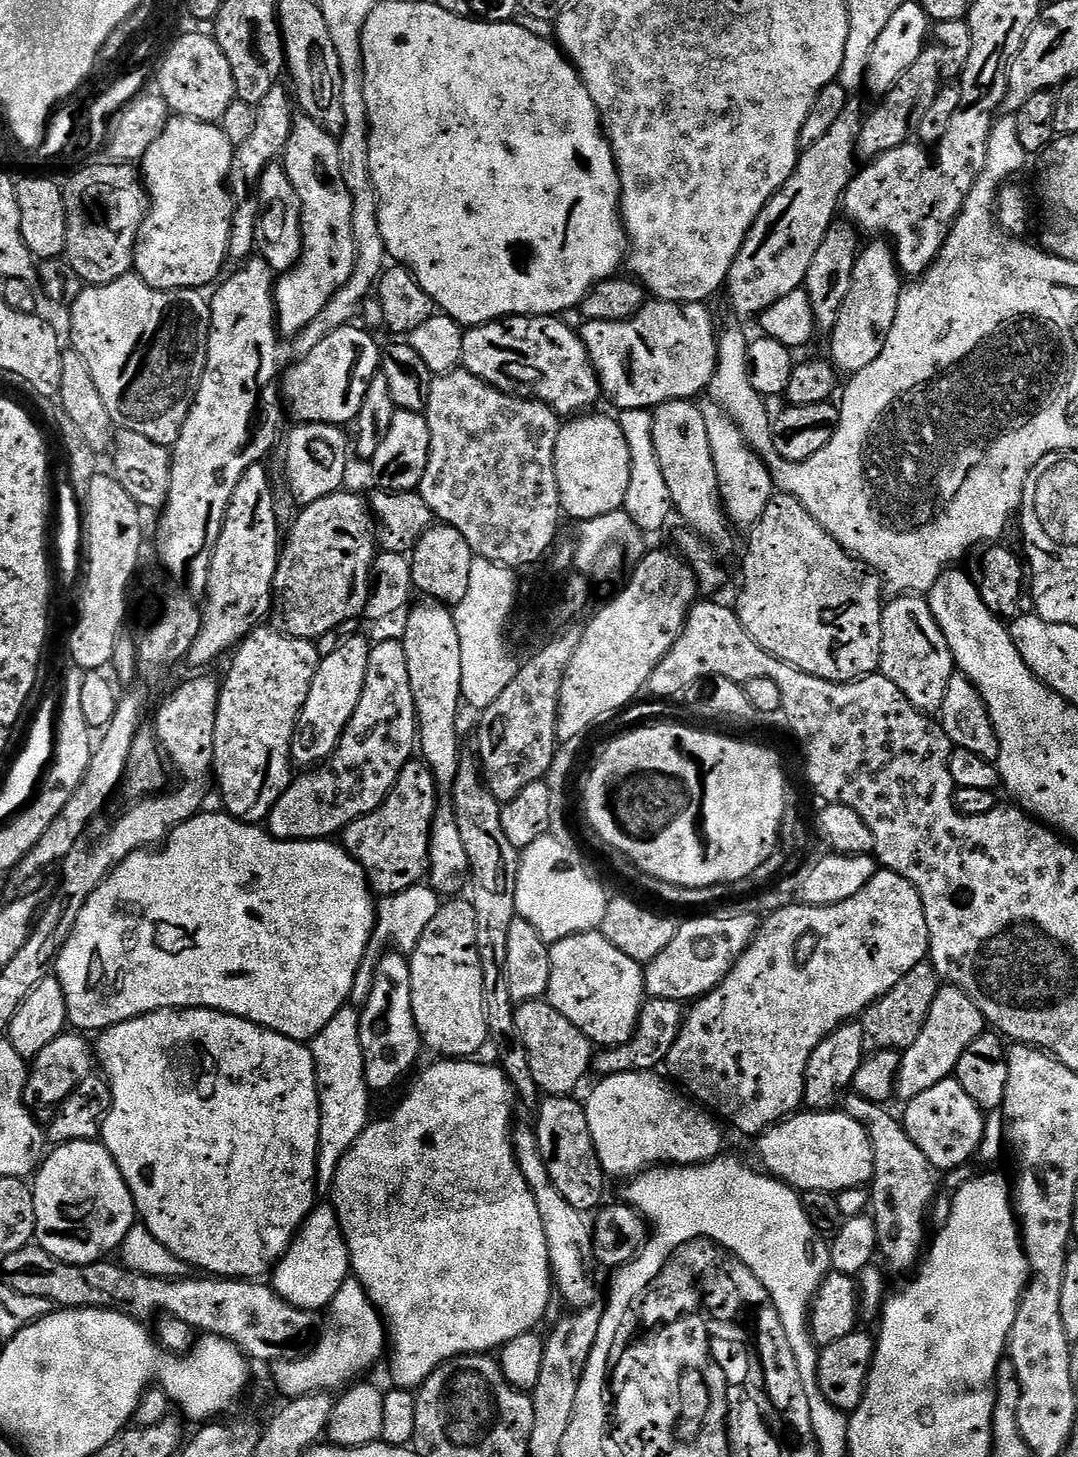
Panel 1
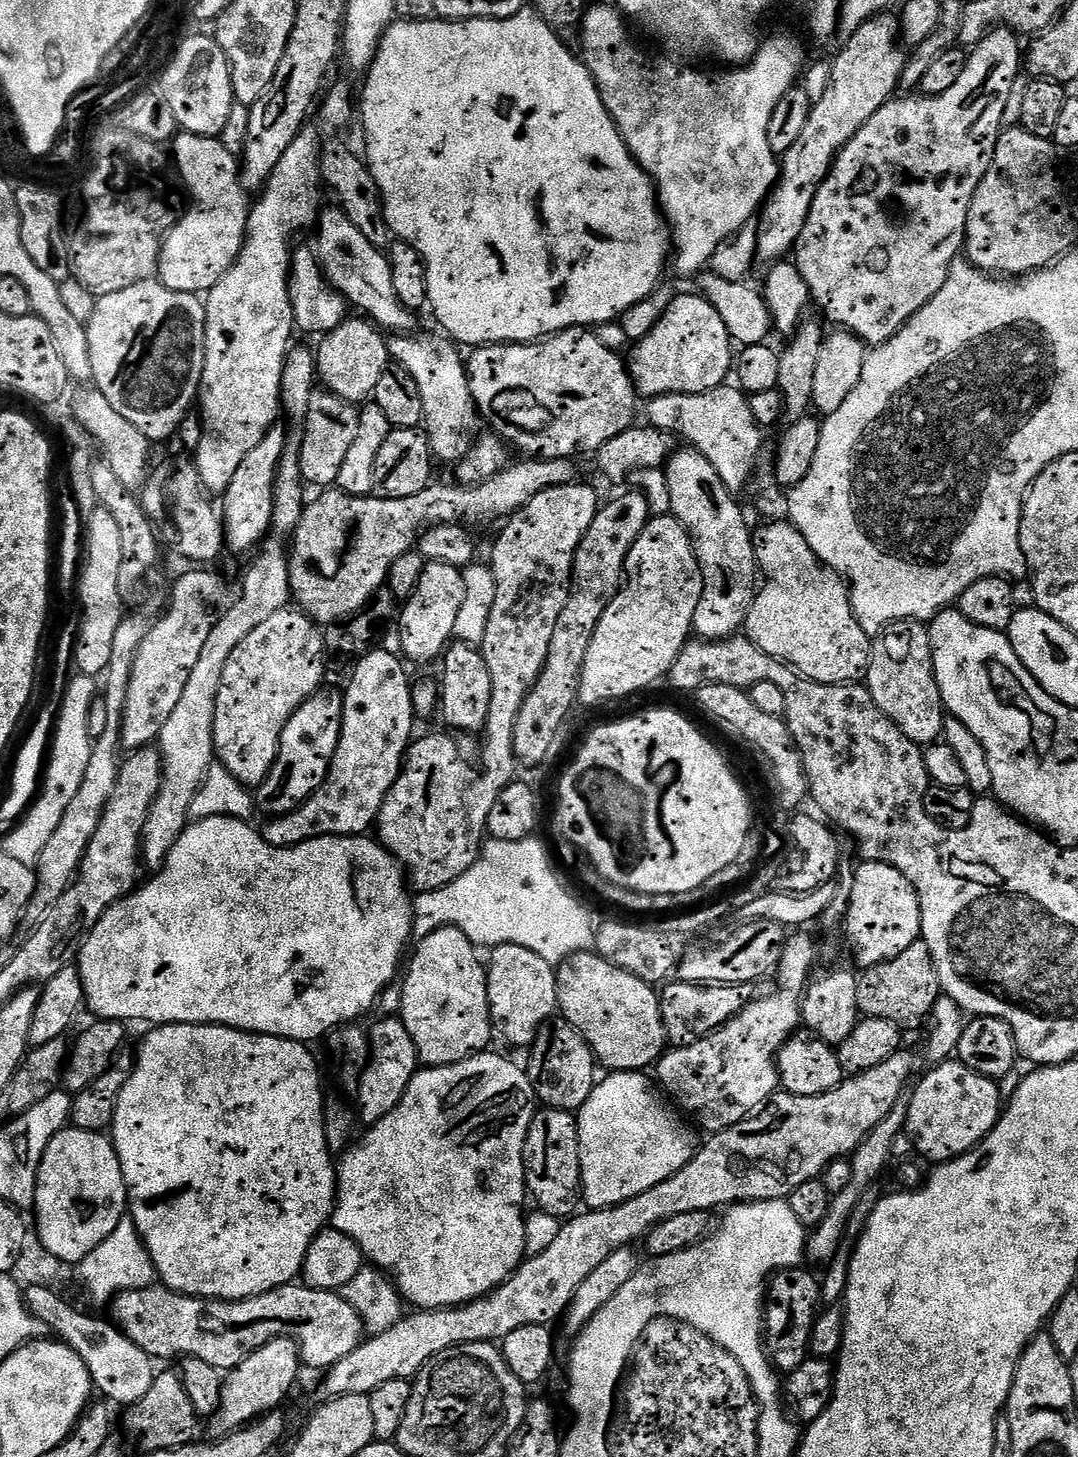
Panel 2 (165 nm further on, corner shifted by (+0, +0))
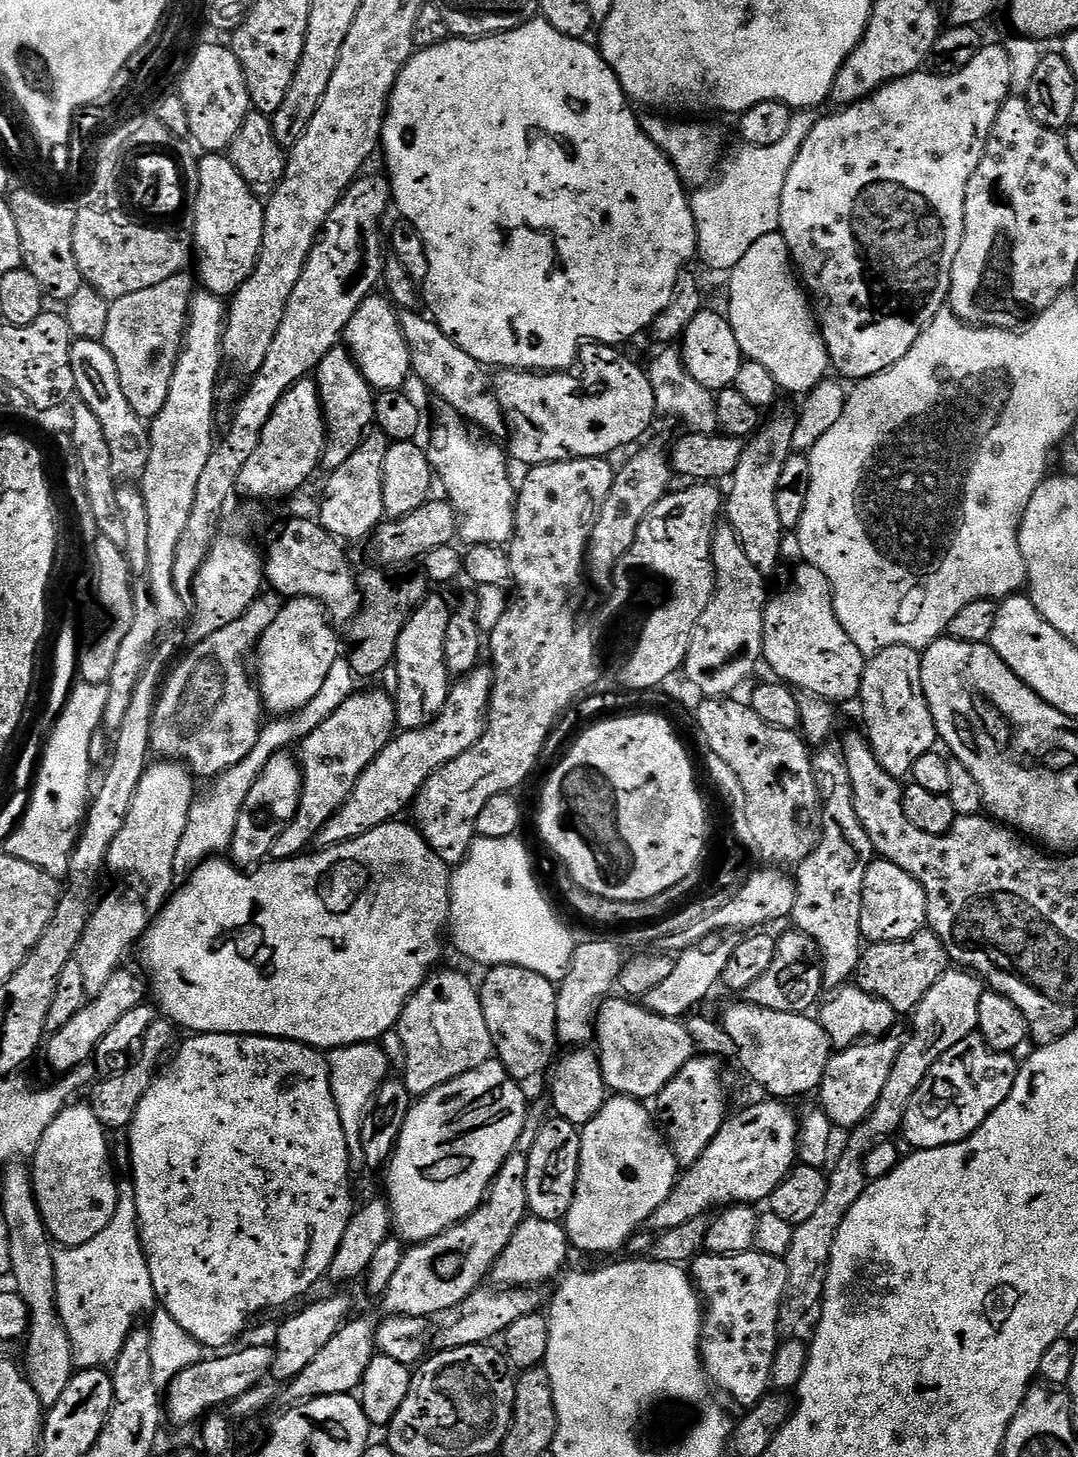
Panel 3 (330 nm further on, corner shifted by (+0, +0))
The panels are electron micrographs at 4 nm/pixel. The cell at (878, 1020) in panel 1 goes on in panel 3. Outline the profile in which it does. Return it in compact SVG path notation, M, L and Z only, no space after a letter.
M921 930L905 940L869 943L858 958L854 984L866 990L866 994L882 998L882 1002L890 1002L897 1014L911 1014L916 1011L922 998L926 998L930 986L934 986L934 982L938 982L949 967L948 950L938 934Z

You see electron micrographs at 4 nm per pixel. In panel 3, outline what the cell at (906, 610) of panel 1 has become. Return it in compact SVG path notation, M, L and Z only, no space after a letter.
M908 644L890 646L875 653L865 663L862 674L858 704L864 707L864 724L868 727L866 738L872 746L872 752L878 758L882 770L886 770L886 774L897 778L907 777L911 773L914 762L918 762L918 758L922 758L922 754L933 751L938 744L934 714L930 710L930 706L926 702L926 694L922 690L920 657L921 653Z

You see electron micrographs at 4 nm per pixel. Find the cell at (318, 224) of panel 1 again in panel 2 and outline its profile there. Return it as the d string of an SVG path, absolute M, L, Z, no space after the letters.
M325 211L318 221L320 237L314 240L318 259L329 284L343 294L353 309L361 308L381 329L392 334L412 334L417 331L415 311L409 310L394 290L392 261L350 222L344 211Z

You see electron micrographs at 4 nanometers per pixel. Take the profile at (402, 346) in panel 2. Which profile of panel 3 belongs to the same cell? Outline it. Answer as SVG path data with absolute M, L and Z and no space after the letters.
M442 408L442 411L439 412L438 418L436 420L436 424L434 426L434 430L430 436L429 444L426 444L426 451L427 451L427 460L430 462L432 466L433 473L437 478L437 481L442 484L443 490L446 492L445 497L447 498L448 502L452 507L455 509L457 515L459 516L458 520L458 536L459 539L462 541L464 540L466 543L465 545L471 546L474 544L486 544L492 545L495 544L497 546L504 546L507 545L508 541L511 540L513 536L513 531L516 528L516 497L518 495L518 490L515 484L515 481L510 476L510 470L508 468L508 464L510 465L509 457L505 452L505 449L500 445L494 446L492 444L484 444L482 442L476 442L473 436L470 434L471 429L469 425L465 422L463 417L457 415L455 411L449 408Z

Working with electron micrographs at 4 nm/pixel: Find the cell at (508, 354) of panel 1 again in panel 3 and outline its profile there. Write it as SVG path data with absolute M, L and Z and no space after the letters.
M585 343L578 353L580 376L571 376L573 373L568 370L543 374L531 370L497 371L494 391L507 421L507 455L523 466L555 464L558 460L577 456L608 458L611 457L611 452L642 439L644 431L651 426L652 419L657 419L658 416L654 390L648 381L647 371L620 352L623 351L619 347L610 344Z

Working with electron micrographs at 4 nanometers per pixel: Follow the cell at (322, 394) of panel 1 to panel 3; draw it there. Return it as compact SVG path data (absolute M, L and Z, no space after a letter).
M384 294L368 296L358 310L354 310L354 318L344 328L343 343L352 353L354 362L366 378L366 382L374 390L395 392L405 387L404 383L412 376L410 350L406 346L404 331L400 325L400 312L395 304Z

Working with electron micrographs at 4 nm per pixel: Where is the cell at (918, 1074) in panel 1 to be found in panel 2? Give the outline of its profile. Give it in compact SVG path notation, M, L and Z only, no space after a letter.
M901 1050L886 1058L886 1062L874 1066L874 1070L845 1078L828 1093L798 1097L785 1090L777 1091L755 1114L726 1130L709 1135L708 1141L705 1144L703 1141L697 1147L693 1160L682 1166L678 1174L666 1178L666 1182L658 1182L658 1186L650 1186L650 1190L621 1204L615 1204L613 1208L593 1208L573 1215L565 1223L569 1224L549 1242L548 1248L542 1249L537 1256L529 1255L505 1284L498 1285L487 1296L480 1296L457 1308L409 1311L390 1330L377 1336L368 1336L364 1343L346 1354L342 1362L334 1362L334 1366L323 1373L319 1399L327 1402L336 1400L339 1396L371 1396L385 1382L411 1381L434 1357L457 1348L459 1344L503 1342L506 1334L518 1330L518 1326L555 1325L555 1320L557 1319L557 1323L565 1315L575 1291L610 1254L643 1241L649 1230L658 1226L658 1222L666 1222L666 1218L691 1212L712 1212L716 1208L724 1210L733 1204L753 1204L756 1200L785 1199L791 1192L798 1190L802 1182L823 1177L825 1170L836 1160L851 1157L856 1147L870 1134L870 1130L874 1130L874 1126L878 1126L878 1122L882 1122L882 1118L886 1118L886 1114L890 1114L890 1110L894 1110L896 1103L905 1095L909 1087L908 1079L915 1068L915 1058L907 1050Z

